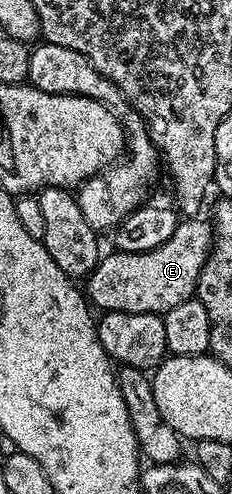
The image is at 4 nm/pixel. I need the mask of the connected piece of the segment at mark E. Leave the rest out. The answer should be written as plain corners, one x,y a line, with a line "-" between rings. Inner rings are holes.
184,218
173,229
173,237
157,249
129,253
118,249
112,255
104,254
91,275
85,280
85,294
92,308
100,312
153,313
163,315
173,305
195,295
195,286
201,269
211,252
213,227
210,222

